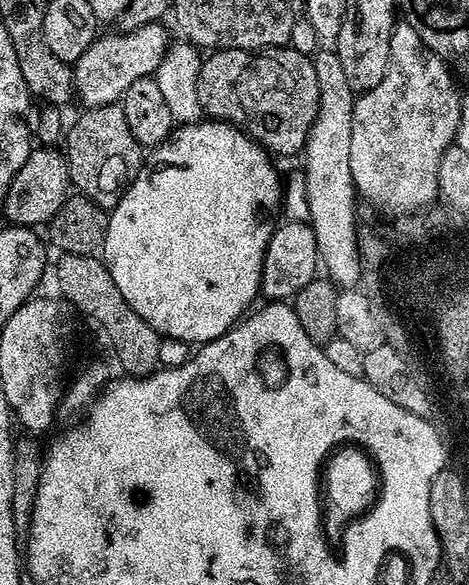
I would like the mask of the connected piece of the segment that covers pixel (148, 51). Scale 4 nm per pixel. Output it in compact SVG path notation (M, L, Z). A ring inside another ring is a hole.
M151 22L137 30L115 33L101 33L72 66L72 89L78 102L80 98L81 107L111 106L119 103L126 88L134 80L155 75L158 64L162 64L164 53L170 45L168 30L160 22Z

